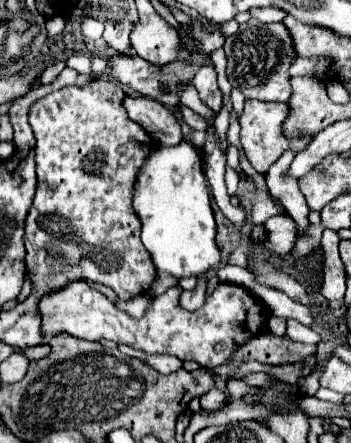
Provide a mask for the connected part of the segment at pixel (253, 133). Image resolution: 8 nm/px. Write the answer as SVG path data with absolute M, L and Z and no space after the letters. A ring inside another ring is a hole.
M245 100L245 110L239 118L241 124L241 146L245 150L247 160L259 174L267 174L269 166L287 150L301 152L309 140L287 140L281 132L281 122L287 118L287 104L275 104L275 102L259 102L259 100Z

